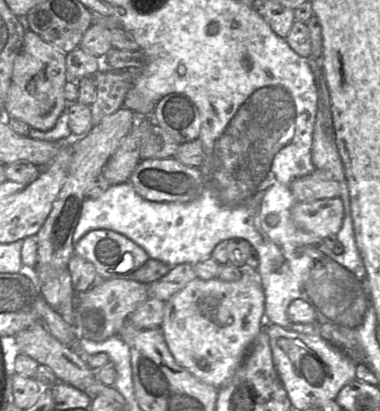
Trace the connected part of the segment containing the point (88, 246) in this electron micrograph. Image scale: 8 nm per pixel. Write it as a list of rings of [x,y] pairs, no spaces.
[[[108,229],[85,234],[74,245],[74,254],[94,265],[98,280],[129,276],[150,259],[134,241]]]

